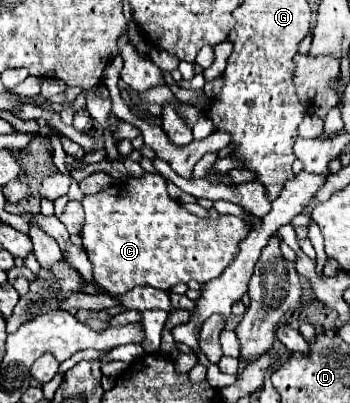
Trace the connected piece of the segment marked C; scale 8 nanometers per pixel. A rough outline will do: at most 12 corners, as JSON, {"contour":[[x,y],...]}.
{"contour":[[160,174],[84,196],[80,232],[112,296],[218,278],[246,238]]}

